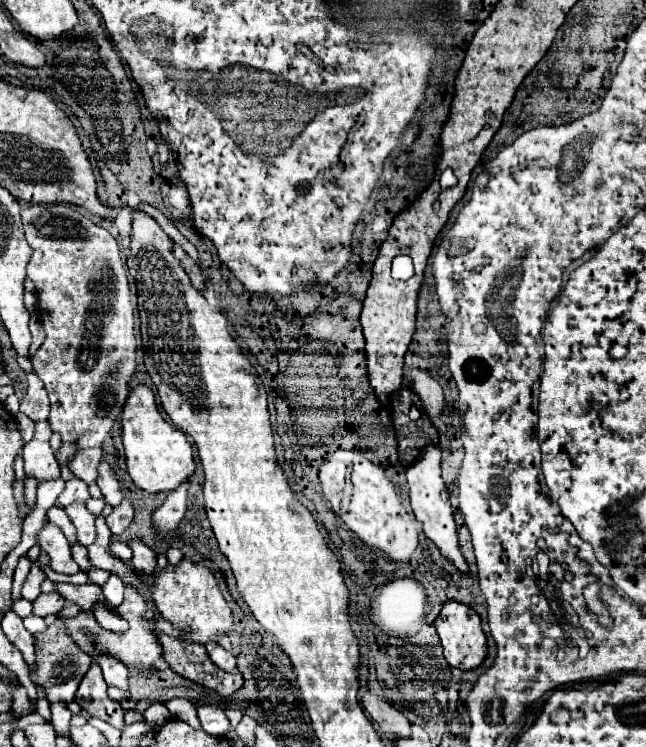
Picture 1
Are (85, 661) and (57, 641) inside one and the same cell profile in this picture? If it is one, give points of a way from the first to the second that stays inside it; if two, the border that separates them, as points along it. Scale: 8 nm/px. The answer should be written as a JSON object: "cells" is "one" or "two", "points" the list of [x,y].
{"cells":"one","points":[[70,650]]}

